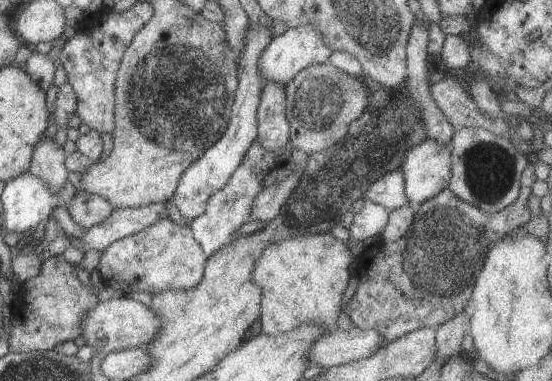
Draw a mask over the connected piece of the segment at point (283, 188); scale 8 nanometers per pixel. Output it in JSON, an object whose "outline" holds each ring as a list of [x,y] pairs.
{"outline":[[[299,164],[296,171],[283,181],[265,188],[252,203],[250,219],[261,223],[271,221],[281,209],[284,201],[297,189],[302,176],[304,164]]]}

